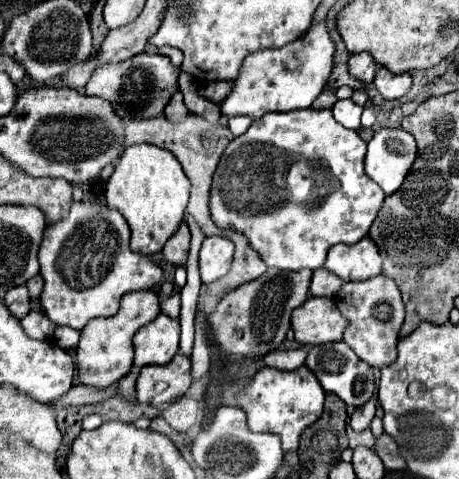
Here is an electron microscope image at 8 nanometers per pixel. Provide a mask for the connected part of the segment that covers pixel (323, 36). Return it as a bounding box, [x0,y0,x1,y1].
[221,22,335,120]

